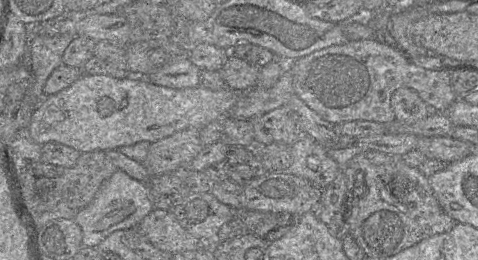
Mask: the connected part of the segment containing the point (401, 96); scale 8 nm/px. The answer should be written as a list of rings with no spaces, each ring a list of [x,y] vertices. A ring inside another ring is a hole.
[[[401,87],[394,91],[391,97],[391,106],[396,120],[409,124],[427,117],[432,112],[419,94],[407,87]]]

